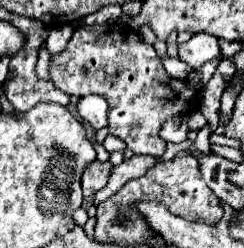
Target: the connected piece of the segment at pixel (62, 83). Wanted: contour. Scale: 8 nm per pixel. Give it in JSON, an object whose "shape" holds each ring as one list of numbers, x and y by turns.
{"shape":[[108,23,108,25,78,27,74,31,72,39,68,41,66,49,60,55,52,57,50,81,68,95,76,95,76,97,84,97,88,93,102,95,108,101,108,129,110,129,110,133,120,137,128,145,128,149,132,149,134,153,158,157,164,153,164,147,166,147,166,143,158,137,160,125,170,115,190,113,198,105,198,93,186,85,185,79,168,77,154,47,142,39,140,31,120,29,120,27,128,27,128,25]]}

